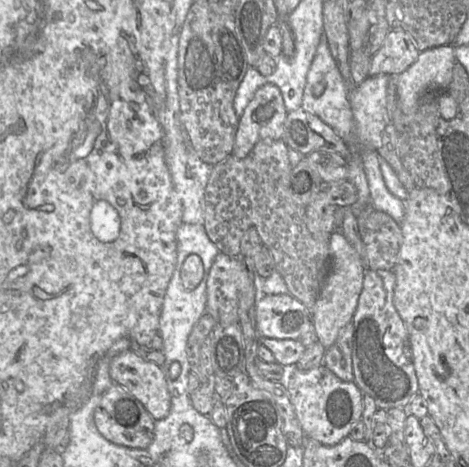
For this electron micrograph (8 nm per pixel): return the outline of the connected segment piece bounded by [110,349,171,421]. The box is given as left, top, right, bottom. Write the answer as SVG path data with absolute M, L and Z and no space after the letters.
M129 349L113 357L110 376L138 399L155 421L167 417L171 397L161 366Z

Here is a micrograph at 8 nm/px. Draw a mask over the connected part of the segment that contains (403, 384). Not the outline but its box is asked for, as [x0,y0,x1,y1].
[351,270,419,409]

